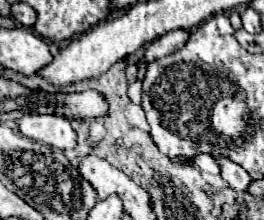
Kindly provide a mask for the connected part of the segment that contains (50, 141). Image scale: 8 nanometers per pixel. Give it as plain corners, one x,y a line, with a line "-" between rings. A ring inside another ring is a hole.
24,115
18,121
20,133
42,145
50,145
62,151
76,147
76,131
70,121
56,115

